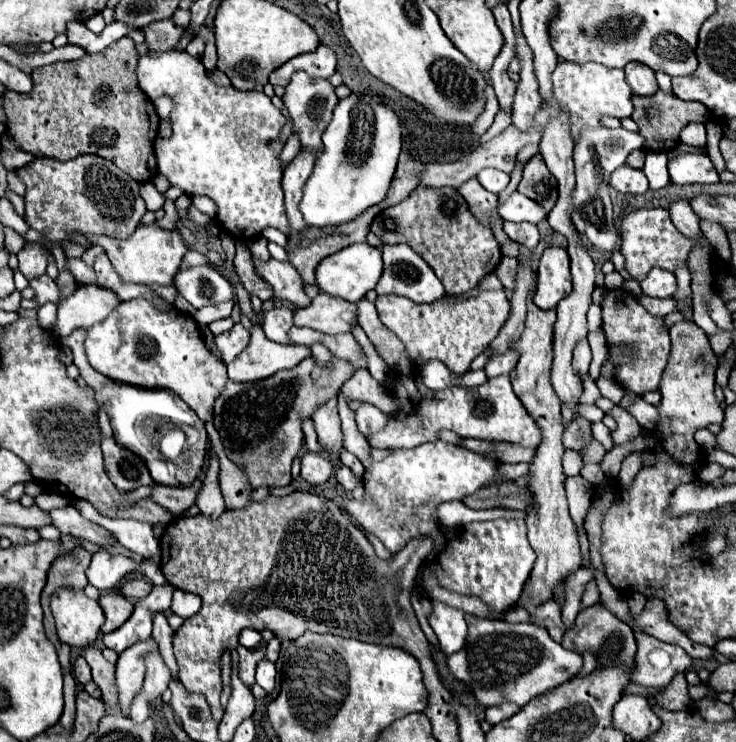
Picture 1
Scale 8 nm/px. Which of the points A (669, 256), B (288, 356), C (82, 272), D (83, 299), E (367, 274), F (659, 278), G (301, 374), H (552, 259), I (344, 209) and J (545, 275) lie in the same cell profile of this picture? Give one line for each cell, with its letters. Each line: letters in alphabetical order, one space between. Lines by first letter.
A
B
C
D
E
F
G
H J
I

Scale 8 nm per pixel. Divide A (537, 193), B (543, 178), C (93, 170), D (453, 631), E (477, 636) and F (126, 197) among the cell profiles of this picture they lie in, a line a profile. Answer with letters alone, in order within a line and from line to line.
A B
C F
D
E

